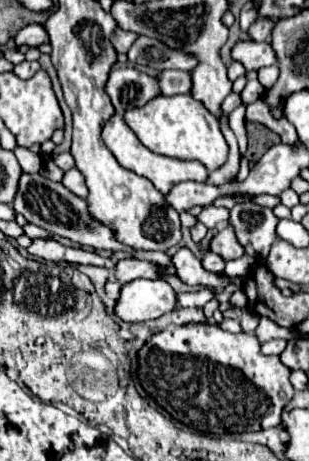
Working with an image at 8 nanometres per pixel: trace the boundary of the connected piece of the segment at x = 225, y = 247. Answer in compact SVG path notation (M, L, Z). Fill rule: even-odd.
M227 225L225 229L221 229L211 245L209 245L209 251L221 255L225 261L229 259L237 259L237 257L243 257L245 255L245 247L237 241L237 235L235 235L235 229L231 225Z

